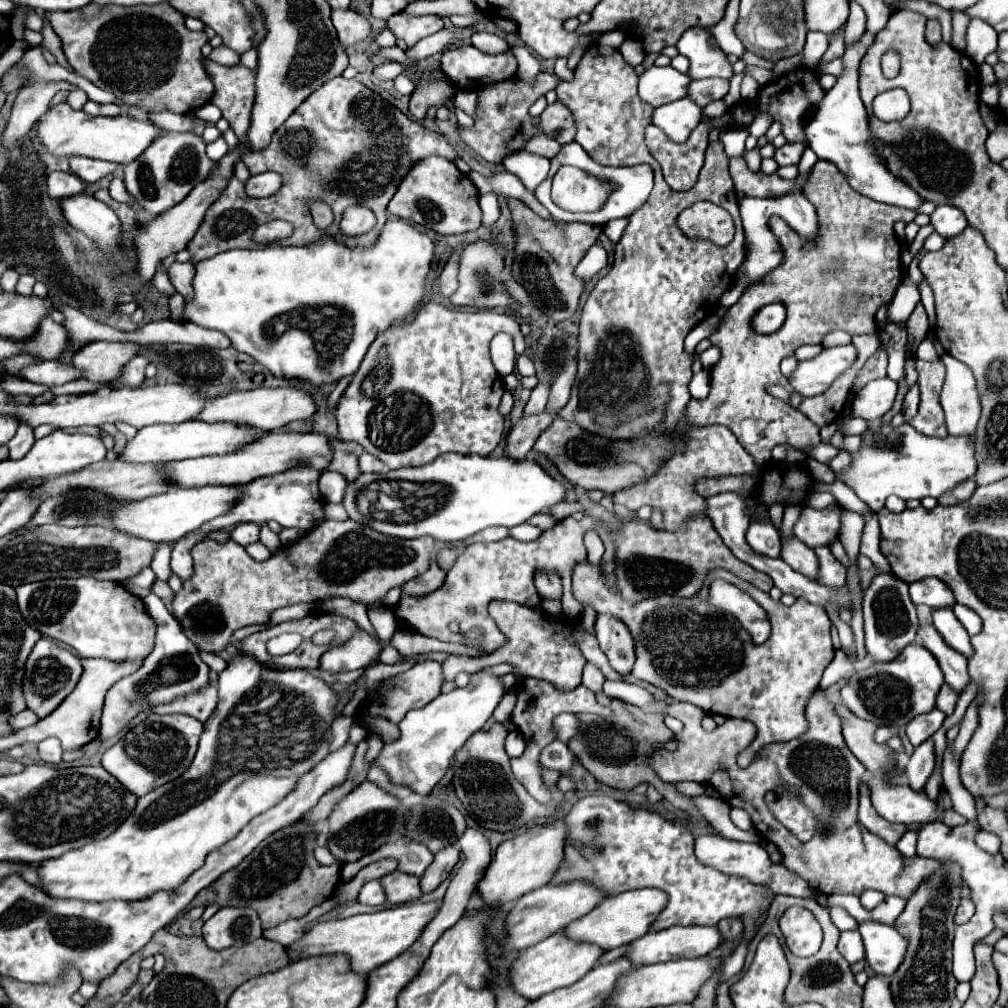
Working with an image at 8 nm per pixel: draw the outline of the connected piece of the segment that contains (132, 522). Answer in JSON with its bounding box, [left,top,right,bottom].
[112,485,242,543]

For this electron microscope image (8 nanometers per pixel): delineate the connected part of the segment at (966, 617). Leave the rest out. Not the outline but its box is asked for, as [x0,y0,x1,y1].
[952,605,982,635]

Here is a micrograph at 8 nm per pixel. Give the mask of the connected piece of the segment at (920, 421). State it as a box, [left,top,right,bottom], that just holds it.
[908,359,946,437]

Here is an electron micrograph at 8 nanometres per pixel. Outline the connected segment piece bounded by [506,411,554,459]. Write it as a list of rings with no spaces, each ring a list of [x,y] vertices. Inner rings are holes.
[[[546,411],[534,417],[524,415],[514,429],[510,431],[508,439],[506,439],[506,455],[512,459],[524,459],[526,453],[534,447],[536,439],[542,435],[542,431],[546,431],[552,425],[552,415],[548,415]]]

